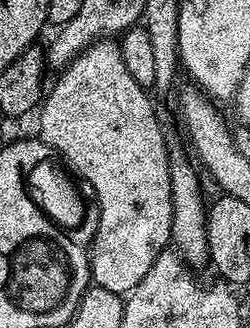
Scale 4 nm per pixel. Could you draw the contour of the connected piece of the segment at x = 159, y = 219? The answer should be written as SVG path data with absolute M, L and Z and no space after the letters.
M113 38L97 39L92 46L80 52L59 75L62 76L55 81L54 88L52 83L40 104L40 139L51 152L58 154L59 151L66 158L65 166L94 190L99 211L98 232L92 235L88 247L90 278L97 286L125 296L136 285L140 285L140 281L144 281L144 273L152 269L152 261L156 261L158 254L167 250L172 243L170 230L174 210L166 135L154 112L155 100L148 94L147 88L132 81L132 73L124 69L124 57L120 57L120 49Z

